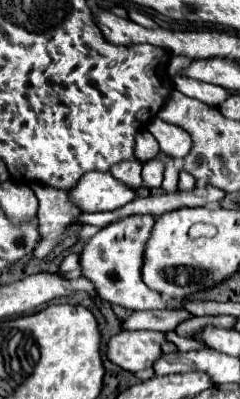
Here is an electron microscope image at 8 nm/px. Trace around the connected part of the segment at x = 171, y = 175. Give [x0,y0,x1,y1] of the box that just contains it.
[158,155,178,193]

